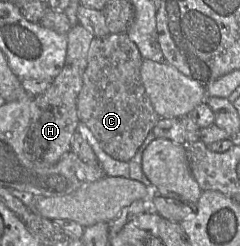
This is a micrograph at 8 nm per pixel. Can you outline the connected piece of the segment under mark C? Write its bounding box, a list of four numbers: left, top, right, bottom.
[77,33,160,162]

